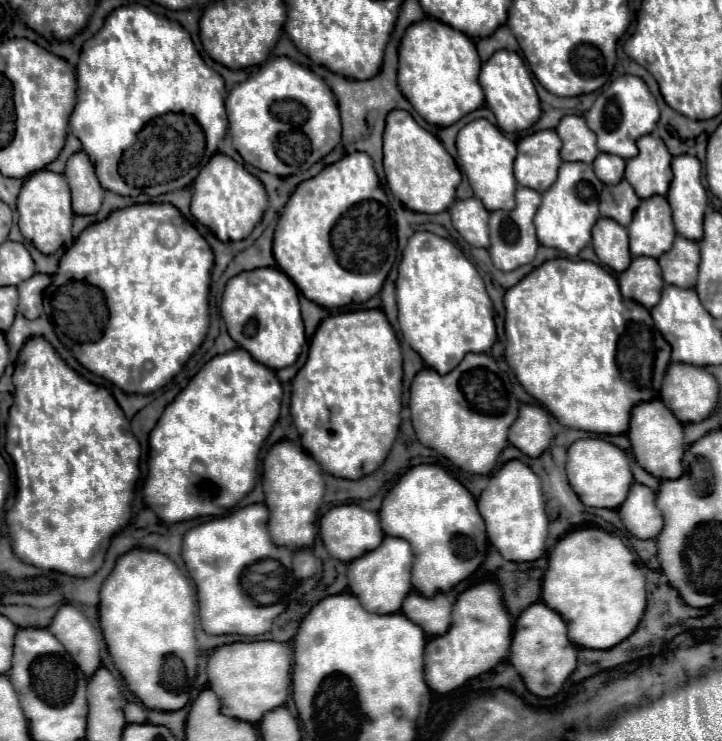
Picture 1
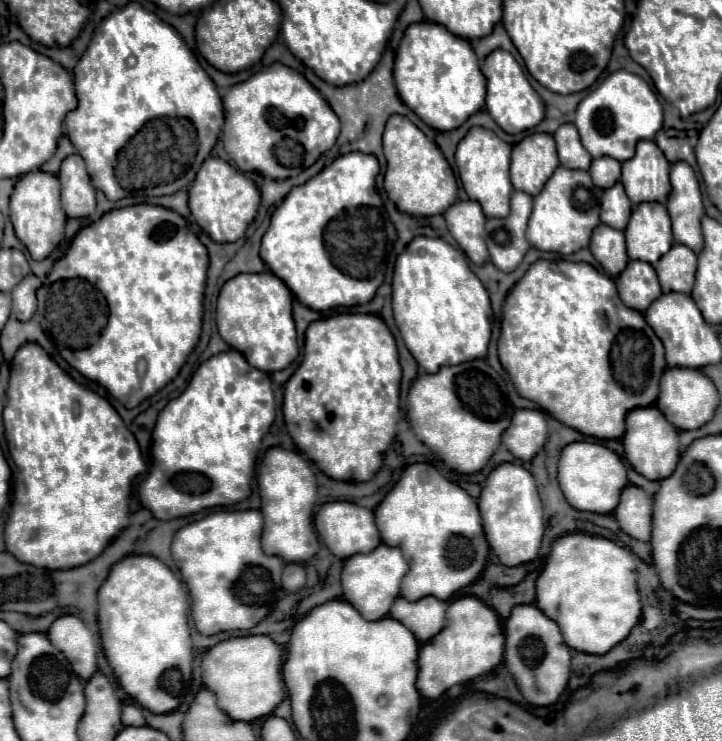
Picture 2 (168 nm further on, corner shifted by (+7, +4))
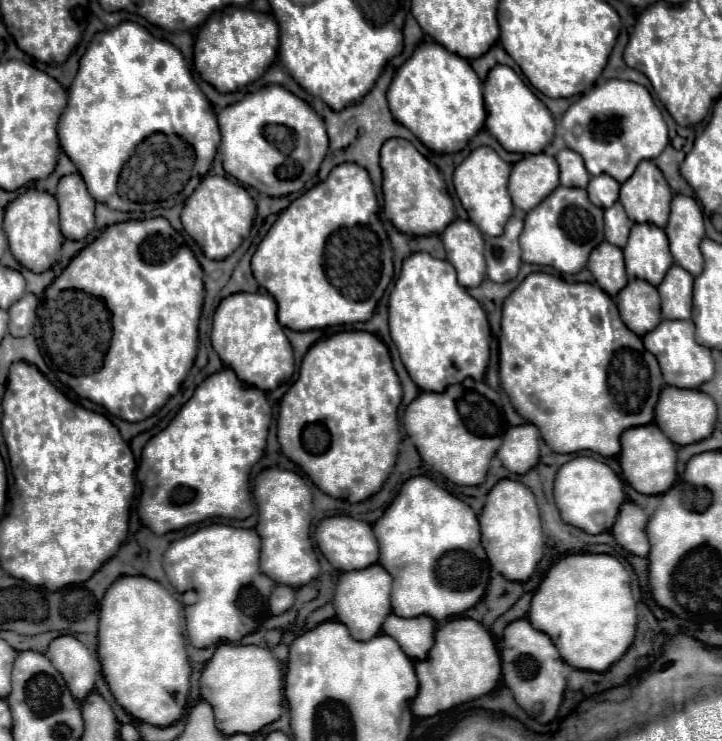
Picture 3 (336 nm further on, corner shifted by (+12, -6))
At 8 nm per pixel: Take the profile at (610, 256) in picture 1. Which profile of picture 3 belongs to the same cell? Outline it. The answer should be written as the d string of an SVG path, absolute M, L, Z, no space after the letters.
M602 242L588 260L588 270L596 278L598 286L608 294L616 296L624 284L628 284L626 270L624 270L624 256L622 250L614 244Z

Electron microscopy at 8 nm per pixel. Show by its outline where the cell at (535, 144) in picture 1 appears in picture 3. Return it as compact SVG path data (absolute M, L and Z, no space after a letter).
M530 154L512 166L510 196L516 208L528 212L558 186L558 164L554 156Z

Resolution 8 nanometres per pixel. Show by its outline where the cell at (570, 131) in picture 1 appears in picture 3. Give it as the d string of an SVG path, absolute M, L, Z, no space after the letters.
M568 148L560 150L556 160L560 166L560 184L564 184L568 188L586 188L588 186L590 174L578 152L572 152Z

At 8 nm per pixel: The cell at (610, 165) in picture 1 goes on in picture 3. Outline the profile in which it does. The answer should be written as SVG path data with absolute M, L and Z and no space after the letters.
M596 176L590 180L588 184L588 194L592 204L596 204L598 208L610 208L616 200L618 200L618 192L620 192L620 184L612 178L612 176Z

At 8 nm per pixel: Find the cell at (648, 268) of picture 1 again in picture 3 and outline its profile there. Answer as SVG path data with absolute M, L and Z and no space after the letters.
M630 280L616 296L616 304L622 316L622 322L638 336L650 332L660 324L660 296L652 284L646 280Z

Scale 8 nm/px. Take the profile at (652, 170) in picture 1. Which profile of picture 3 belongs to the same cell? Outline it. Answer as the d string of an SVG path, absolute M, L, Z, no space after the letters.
M642 160L636 172L620 188L620 204L632 222L648 222L664 228L674 192L652 160Z

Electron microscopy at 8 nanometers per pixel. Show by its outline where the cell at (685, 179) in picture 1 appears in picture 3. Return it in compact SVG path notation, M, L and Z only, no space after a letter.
M674 194L666 236L670 240L674 262L692 272L692 276L698 276L704 268L704 258L700 252L700 240L704 238L704 218L694 198Z

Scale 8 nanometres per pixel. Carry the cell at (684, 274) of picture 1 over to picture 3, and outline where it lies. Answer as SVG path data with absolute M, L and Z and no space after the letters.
M672 266L658 286L664 320L688 320L692 310L694 276L680 266Z

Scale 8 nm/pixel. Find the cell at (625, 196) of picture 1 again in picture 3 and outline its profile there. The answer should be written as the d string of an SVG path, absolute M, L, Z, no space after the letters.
M616 202L612 208L604 210L604 234L606 234L606 240L610 244L624 248L628 234L630 234L630 228L632 228L632 222L628 220L620 202Z

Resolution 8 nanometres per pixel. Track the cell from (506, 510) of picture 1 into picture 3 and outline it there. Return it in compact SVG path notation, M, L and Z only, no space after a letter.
M500 480L490 492L480 514L482 544L494 570L510 582L526 582L544 556L544 536L536 498L528 486L516 480Z

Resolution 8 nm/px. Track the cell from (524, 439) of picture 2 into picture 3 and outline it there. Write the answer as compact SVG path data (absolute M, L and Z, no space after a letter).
M534 424L508 428L496 456L512 474L526 474L538 464L538 428Z

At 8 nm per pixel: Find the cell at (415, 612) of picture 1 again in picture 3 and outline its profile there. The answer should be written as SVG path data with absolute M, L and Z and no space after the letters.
M388 614L382 632L392 636L402 652L412 660L424 660L428 656L428 650L434 644L434 630L436 622L428 616L416 616L416 618L400 618L396 614Z

